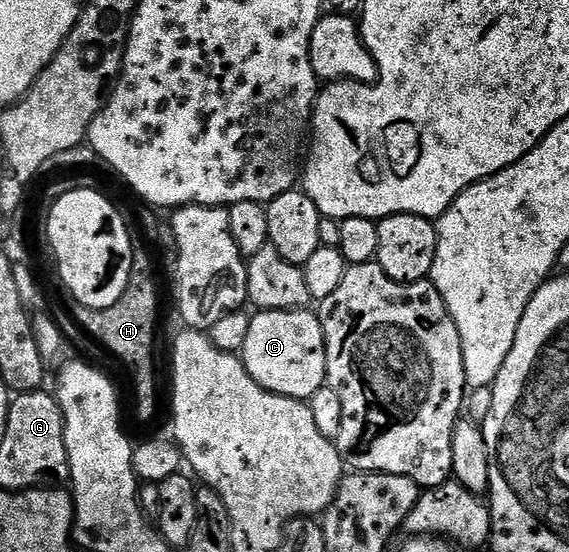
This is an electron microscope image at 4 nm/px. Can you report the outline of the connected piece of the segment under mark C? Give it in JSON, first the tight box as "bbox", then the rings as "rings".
{"bbox":[240,309,327,400],"rings":[[[312,309],[304,310],[262,310],[251,317],[251,329],[247,332],[247,344],[243,344],[240,359],[245,363],[247,372],[265,390],[282,394],[288,398],[308,400],[326,385],[325,369],[327,352],[325,351],[325,333],[321,327],[320,317],[312,314]]]}

